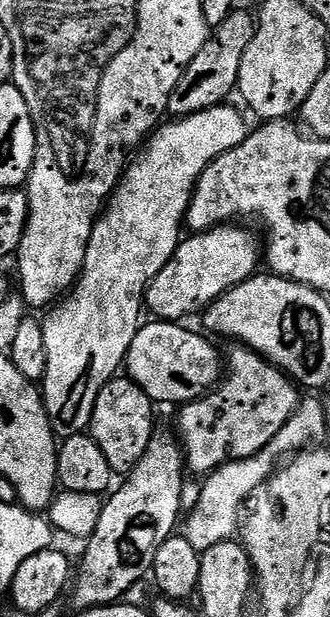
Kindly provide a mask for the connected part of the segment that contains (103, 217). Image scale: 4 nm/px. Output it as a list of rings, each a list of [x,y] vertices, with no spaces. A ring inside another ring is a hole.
[[[230,103],[217,105],[188,117],[167,120],[155,129],[158,130],[151,137],[149,134],[140,152],[127,164],[121,181],[110,194],[98,220],[94,222],[88,251],[84,255],[84,267],[78,280],[74,282],[73,289],[45,314],[47,317],[42,321],[48,363],[40,382],[40,392],[50,426],[58,439],[85,434],[89,430],[92,411],[96,407],[100,391],[114,380],[126,360],[127,351],[132,347],[132,339],[136,339],[143,320],[141,317],[144,314],[146,289],[150,286],[150,281],[156,279],[160,271],[164,271],[164,267],[178,250],[186,212],[190,200],[194,198],[194,189],[198,186],[200,175],[217,157],[240,147],[240,143],[244,143],[248,136],[248,128],[242,122],[241,115]]]

